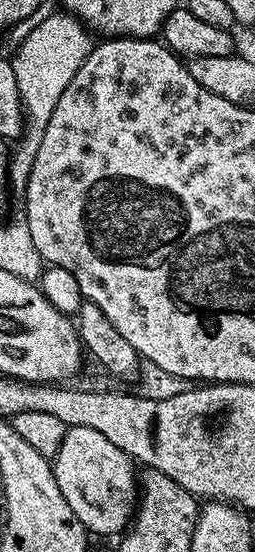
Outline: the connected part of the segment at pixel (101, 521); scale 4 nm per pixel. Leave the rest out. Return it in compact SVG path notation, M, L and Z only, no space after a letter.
M68 426L51 464L64 499L90 534L121 535L130 528L139 509L137 477L133 474L135 465L127 454L111 443L111 439L107 439L107 435L99 435L95 427Z

